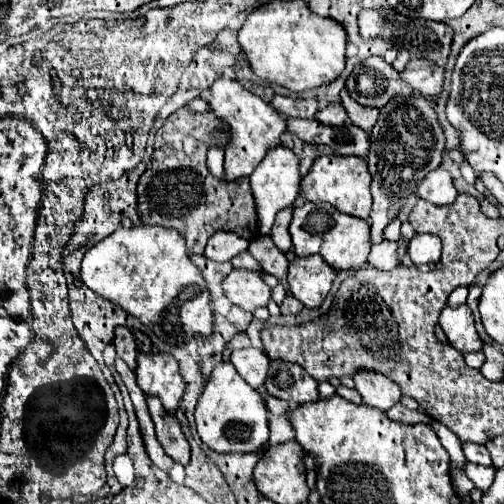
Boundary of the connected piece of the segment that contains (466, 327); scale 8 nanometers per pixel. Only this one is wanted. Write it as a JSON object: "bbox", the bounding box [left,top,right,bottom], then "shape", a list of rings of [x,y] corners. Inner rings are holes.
{"bbox":[439,306,483,352],"shape":[[[467,306],[443,308],[439,326],[443,328],[449,344],[455,346],[459,352],[479,352],[481,350],[483,342],[475,330],[471,308]]]}

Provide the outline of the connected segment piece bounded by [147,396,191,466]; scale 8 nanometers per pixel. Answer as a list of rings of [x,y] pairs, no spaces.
[[[147,396],[147,404],[149,404],[149,412],[155,424],[155,434],[157,440],[161,442],[163,450],[179,464],[187,464],[191,458],[189,452],[189,442],[185,438],[185,434],[181,432],[181,424],[175,418],[175,414],[169,414],[165,408],[161,408],[159,398],[155,396]]]

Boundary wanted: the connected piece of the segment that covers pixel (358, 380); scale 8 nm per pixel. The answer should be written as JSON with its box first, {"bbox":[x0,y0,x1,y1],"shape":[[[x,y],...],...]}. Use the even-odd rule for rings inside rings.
{"bbox":[353,372,401,410],"shape":[[[357,372],[353,376],[353,380],[355,380],[355,390],[361,394],[361,398],[367,406],[387,410],[387,408],[399,404],[399,400],[401,400],[399,386],[383,374]]]}

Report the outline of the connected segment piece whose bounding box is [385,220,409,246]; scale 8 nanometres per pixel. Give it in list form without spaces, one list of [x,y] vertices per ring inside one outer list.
[[[395,220],[395,222],[391,222],[387,228],[385,228],[385,240],[395,240],[395,242],[399,242],[399,244],[409,244],[409,240],[407,238],[403,238],[403,234],[401,234],[401,222],[399,220]]]

